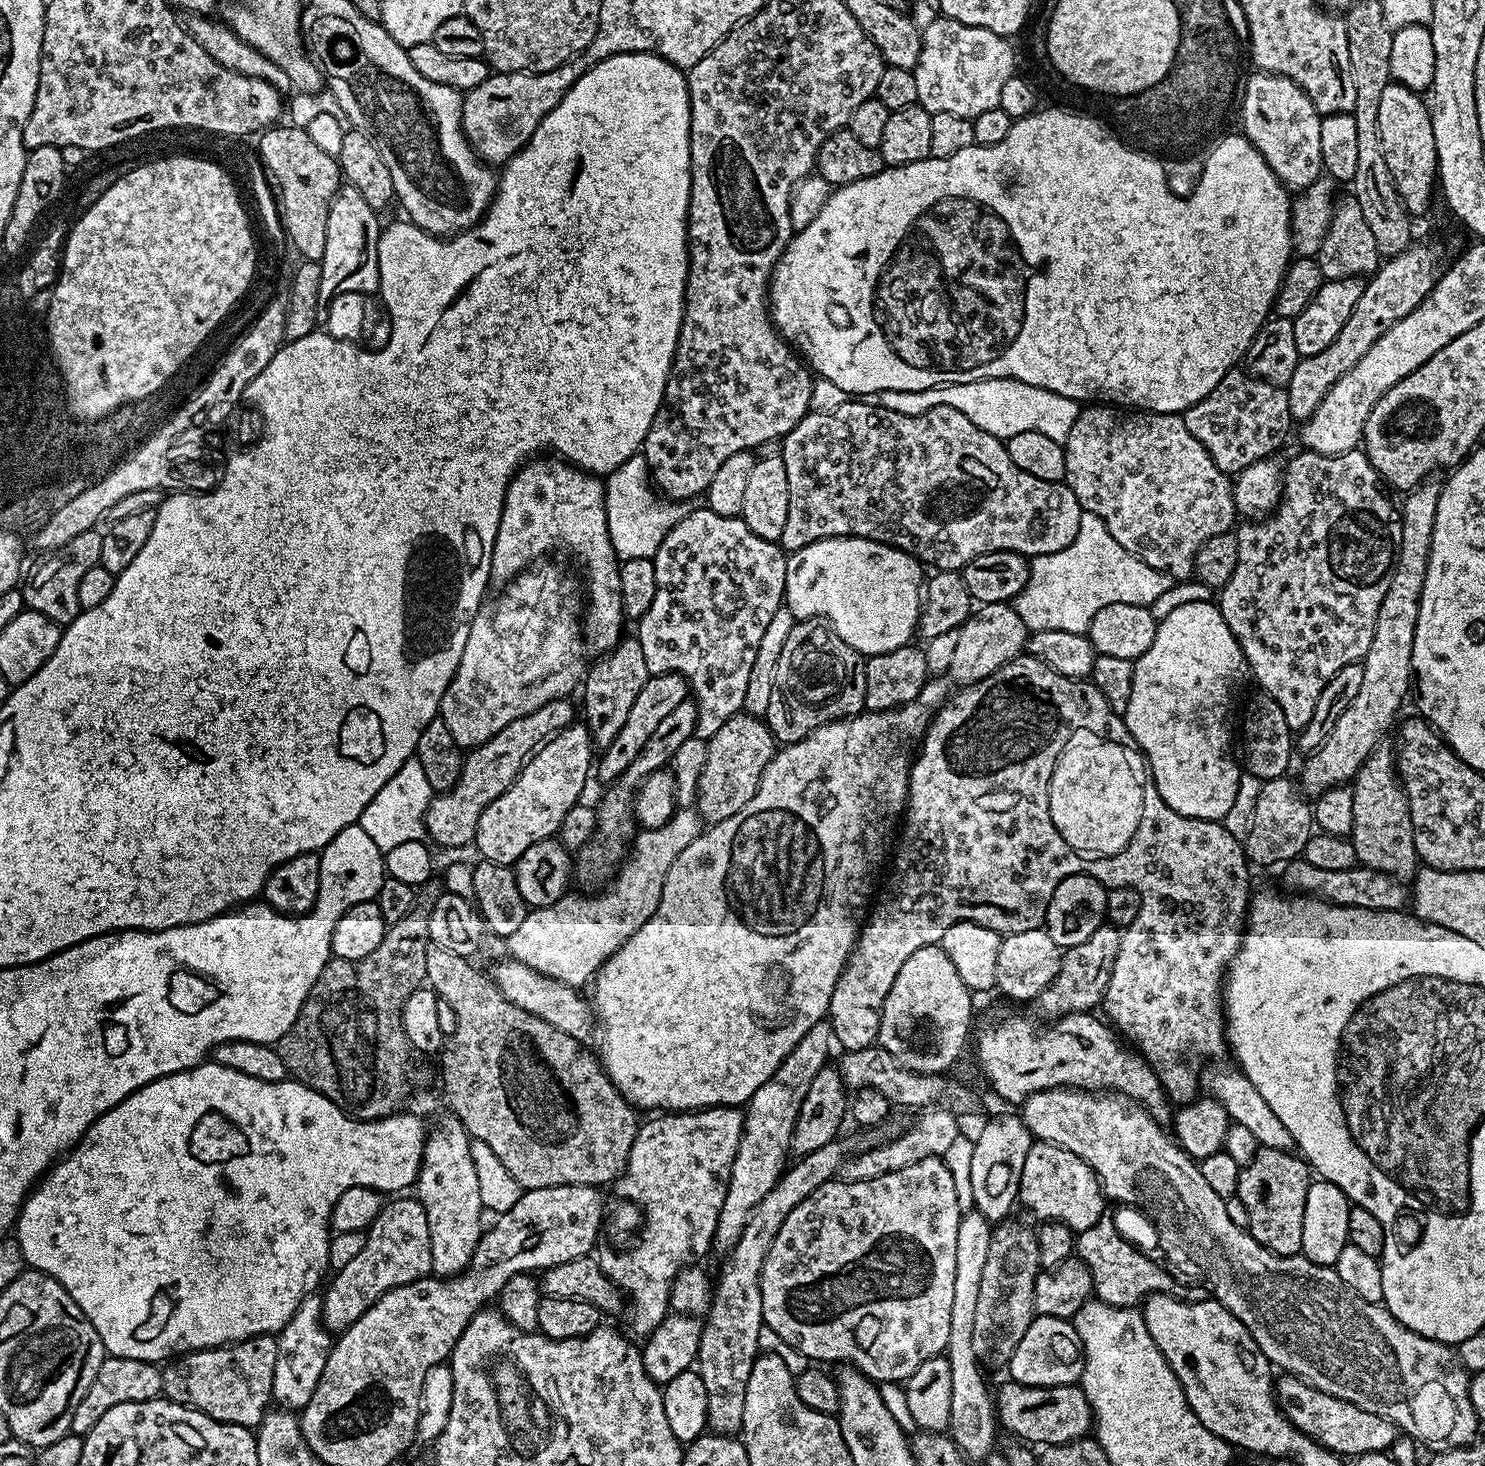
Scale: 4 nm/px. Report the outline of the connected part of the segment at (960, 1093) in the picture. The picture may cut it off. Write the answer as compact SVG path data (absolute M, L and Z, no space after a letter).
M879 1046L863 1048L857 1052L844 1052L841 1057L841 1060L838 1061L840 1077L844 1079L844 1083L849 1089L873 1088L878 1090L878 1094L882 1094L893 1106L900 1107L901 1104L904 1108L924 1110L948 1099L947 1103L957 1113L963 1114L972 1104L970 1089L963 1088L960 1084L951 1084L947 1080L949 1077L944 1074L931 1076L925 1072L912 1072L908 1068L902 1068L892 1059L892 1055L886 1049Z

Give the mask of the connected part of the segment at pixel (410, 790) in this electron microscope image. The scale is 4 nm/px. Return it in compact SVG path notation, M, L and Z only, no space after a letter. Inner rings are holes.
M418 759L402 762L398 774L394 774L394 778L390 778L390 782L386 782L386 786L382 786L382 790L378 790L374 798L370 798L370 806L366 806L366 810L362 810L360 815L359 826L366 830L366 834L370 834L374 846L378 846L384 854L394 850L394 846L402 846L402 842L424 840L424 815L433 795L429 779Z

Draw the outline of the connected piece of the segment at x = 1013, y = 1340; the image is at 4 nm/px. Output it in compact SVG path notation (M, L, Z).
M1015 1218L999 1221L992 1229L978 1306L974 1309L974 1354L985 1369L1011 1365L1014 1350L1018 1350L1022 1334L1034 1319L1034 1282L1041 1271L1036 1232Z

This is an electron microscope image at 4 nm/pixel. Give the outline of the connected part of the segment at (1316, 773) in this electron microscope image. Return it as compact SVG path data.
M1425 482L1413 488L1403 497L1404 505L1399 505L1402 522L1402 542L1396 555L1394 574L1390 574L1390 590L1386 590L1386 598L1382 598L1382 606L1378 606L1378 622L1374 626L1374 642L1370 642L1370 650L1363 658L1364 673L1362 686L1354 697L1354 702L1346 706L1342 718L1334 722L1334 730L1330 730L1330 738L1322 742L1317 752L1311 753L1298 775L1298 784L1309 797L1320 796L1327 788L1336 788L1339 784L1348 784L1355 777L1356 771L1366 762L1368 755L1381 743L1380 740L1388 732L1388 727L1396 720L1404 699L1410 696L1410 685L1414 680L1412 671L1412 651L1414 650L1414 630L1418 626L1418 610L1422 602L1422 586L1426 582L1426 566L1430 558L1430 546L1434 536L1434 514L1438 514L1438 498L1441 485Z

